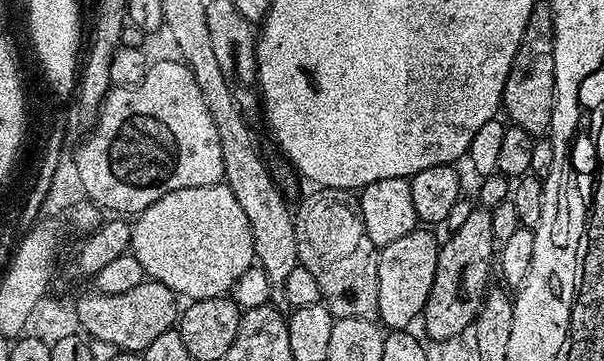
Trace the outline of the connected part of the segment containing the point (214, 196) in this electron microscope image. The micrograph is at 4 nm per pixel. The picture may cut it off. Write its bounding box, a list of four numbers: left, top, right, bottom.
[130,182,255,301]

